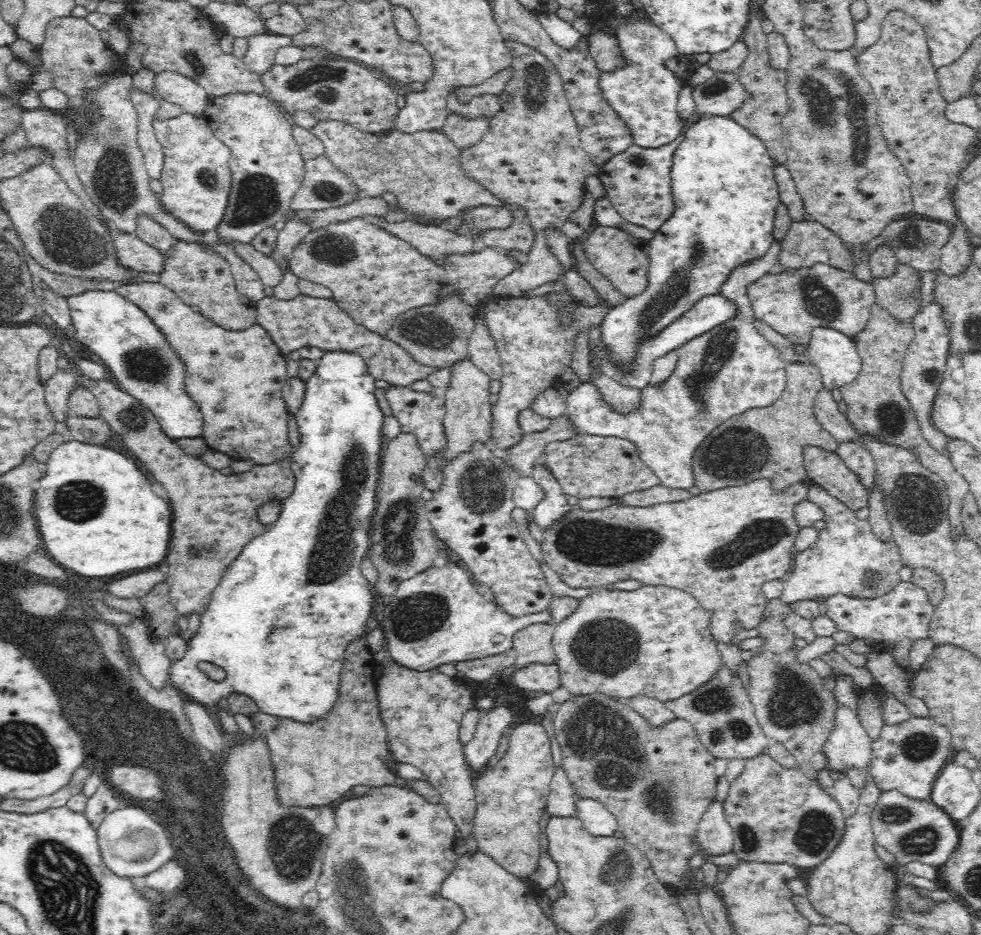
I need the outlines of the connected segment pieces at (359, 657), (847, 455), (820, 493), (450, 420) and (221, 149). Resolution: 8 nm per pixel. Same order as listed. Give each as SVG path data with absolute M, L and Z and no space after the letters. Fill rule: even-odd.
M365 638L352 641L344 651L338 700L334 706L322 718L312 722L280 719L278 727L261 737L267 746L276 802L286 808L320 808L343 799L356 786L382 784L410 784L426 800L440 796L427 780L407 780L388 769L392 754L379 711L377 681L372 679L372 666L377 659L368 649Z
M848 439L847 441L836 440L835 451L837 456L850 470L854 471L864 486L868 488L876 475L874 461L862 442Z
M818 484L809 485L807 499L822 508L826 526L818 531L818 538L809 549L795 551L788 573L762 582L761 589L766 590L766 594L774 594L774 598L786 604L798 600L821 601L834 593L861 597L858 588L862 588L862 576L874 574L874 560L878 560L878 596L886 594L900 580L898 571L902 560L895 543L874 534L867 520L858 519L856 511L830 496Z
M467 359L456 361L451 365L449 385L439 391L439 404L443 410L440 417L444 437L443 446L434 451L434 454L424 455L424 464L418 474L419 482L423 488L433 491L442 484L442 480L445 480L442 478L442 473L444 473L446 461L468 453L474 443L489 444L492 420L492 404L489 402L490 380L485 372L476 368ZM430 476L434 476L434 478L430 478Z
M188 113L156 120L153 131L162 147L162 176L157 193L160 203L178 221L195 230L216 230L228 206L231 173L228 147L202 117Z

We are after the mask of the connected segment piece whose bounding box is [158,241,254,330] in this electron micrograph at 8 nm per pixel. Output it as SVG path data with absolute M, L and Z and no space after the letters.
M176 241L166 253L164 268L159 270L158 280L174 291L180 300L217 326L226 330L244 330L244 326L250 326L250 322L254 322L254 308L250 304L251 300L234 288L228 265L219 252Z

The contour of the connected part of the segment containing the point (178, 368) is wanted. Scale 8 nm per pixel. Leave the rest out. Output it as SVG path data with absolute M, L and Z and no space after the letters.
M86 290L66 297L65 301L72 335L102 360L109 380L145 406L170 438L200 437L202 413L186 393L184 361L141 307L112 290Z

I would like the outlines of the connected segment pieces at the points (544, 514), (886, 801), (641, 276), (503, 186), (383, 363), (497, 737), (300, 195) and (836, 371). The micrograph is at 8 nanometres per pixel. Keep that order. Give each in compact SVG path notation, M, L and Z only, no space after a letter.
M534 466L528 476L536 481L541 494L543 494L537 502L537 506L531 510L531 515L534 524L544 531L574 507L567 503L566 495L562 492L561 486L543 466Z
M896 790L882 791L870 813L870 830L875 838L875 842L878 842L882 848L886 848L890 852L904 852L902 840L915 830L920 830L924 827L931 828L931 826L938 826L938 824L940 824L940 834L942 834L942 830L950 830L950 826L948 826L950 820L946 818L944 809L938 808L931 800L909 798Z
M594 225L585 233L585 256L589 263L609 280L617 291L622 291L625 298L642 292L647 285L646 242L616 227Z
M506 40L504 43L512 55L510 66L513 76L505 86L502 108L496 116L489 119L489 128L475 143L459 149L459 159L470 178L492 191L505 204L524 210L530 219L534 238L526 254L528 259L498 278L493 286L496 295L522 297L530 296L534 288L556 280L562 272L562 263L553 256L547 244L546 230L559 230L564 220L579 209L585 194L585 180L588 176L598 176L599 165L592 164L580 146L579 126L567 101L557 68L530 45Z
M267 293L262 298L254 301L254 308L256 308L256 322L266 330L274 344L284 355L305 346L316 346L316 348L321 348L322 350L344 349L357 351L358 354L365 358L367 369L375 380L385 380L391 385L402 387L408 387L417 380L425 379L426 376L437 369L436 367L416 362L398 343L355 322L333 299L318 298L302 293L296 294L296 296L288 298L288 300L278 300L274 294Z
M495 706L483 712L474 728L474 740L461 744L465 767L474 773L492 762L491 756L501 740L509 733L514 716L504 706Z
M325 153L303 159L303 179L290 209L326 210L355 200L359 190L352 178Z
M816 326L810 329L807 345L805 354L820 373L821 382L828 390L838 388L842 383L851 381L857 375L861 358L853 340L848 335L829 327Z

